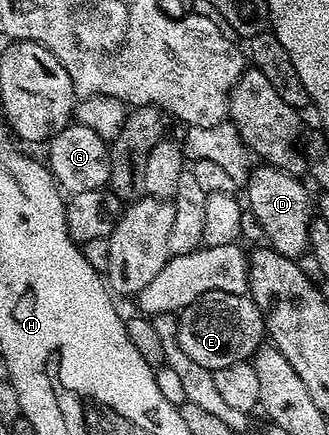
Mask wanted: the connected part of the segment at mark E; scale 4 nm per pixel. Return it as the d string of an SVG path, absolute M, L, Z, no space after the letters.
M209 291L181 308L176 320L179 348L183 348L183 352L191 356L195 364L199 364L199 368L212 371L231 368L231 364L249 362L267 338L265 315L248 293Z

